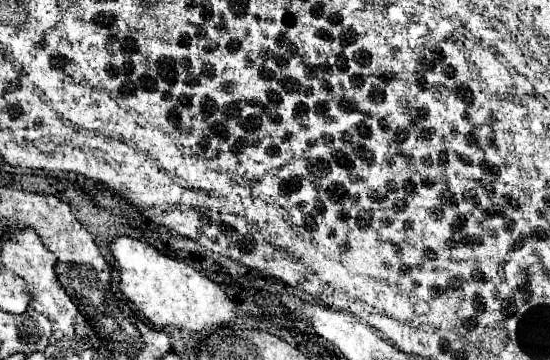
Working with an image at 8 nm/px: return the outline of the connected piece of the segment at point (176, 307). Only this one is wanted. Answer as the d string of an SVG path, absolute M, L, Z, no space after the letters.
M126 235L116 237L108 249L114 259L112 267L120 277L118 285L123 297L136 305L138 313L148 323L156 327L176 325L188 331L210 333L220 325L236 319L234 303L226 297L224 289L186 263L166 257L152 245Z

